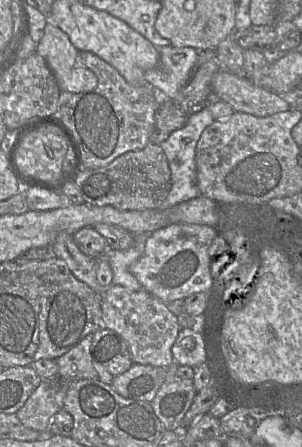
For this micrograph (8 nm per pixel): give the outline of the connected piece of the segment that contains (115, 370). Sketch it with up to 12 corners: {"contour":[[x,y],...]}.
{"contour":[[94,332],[91,355],[114,377],[134,364],[124,339]]}

